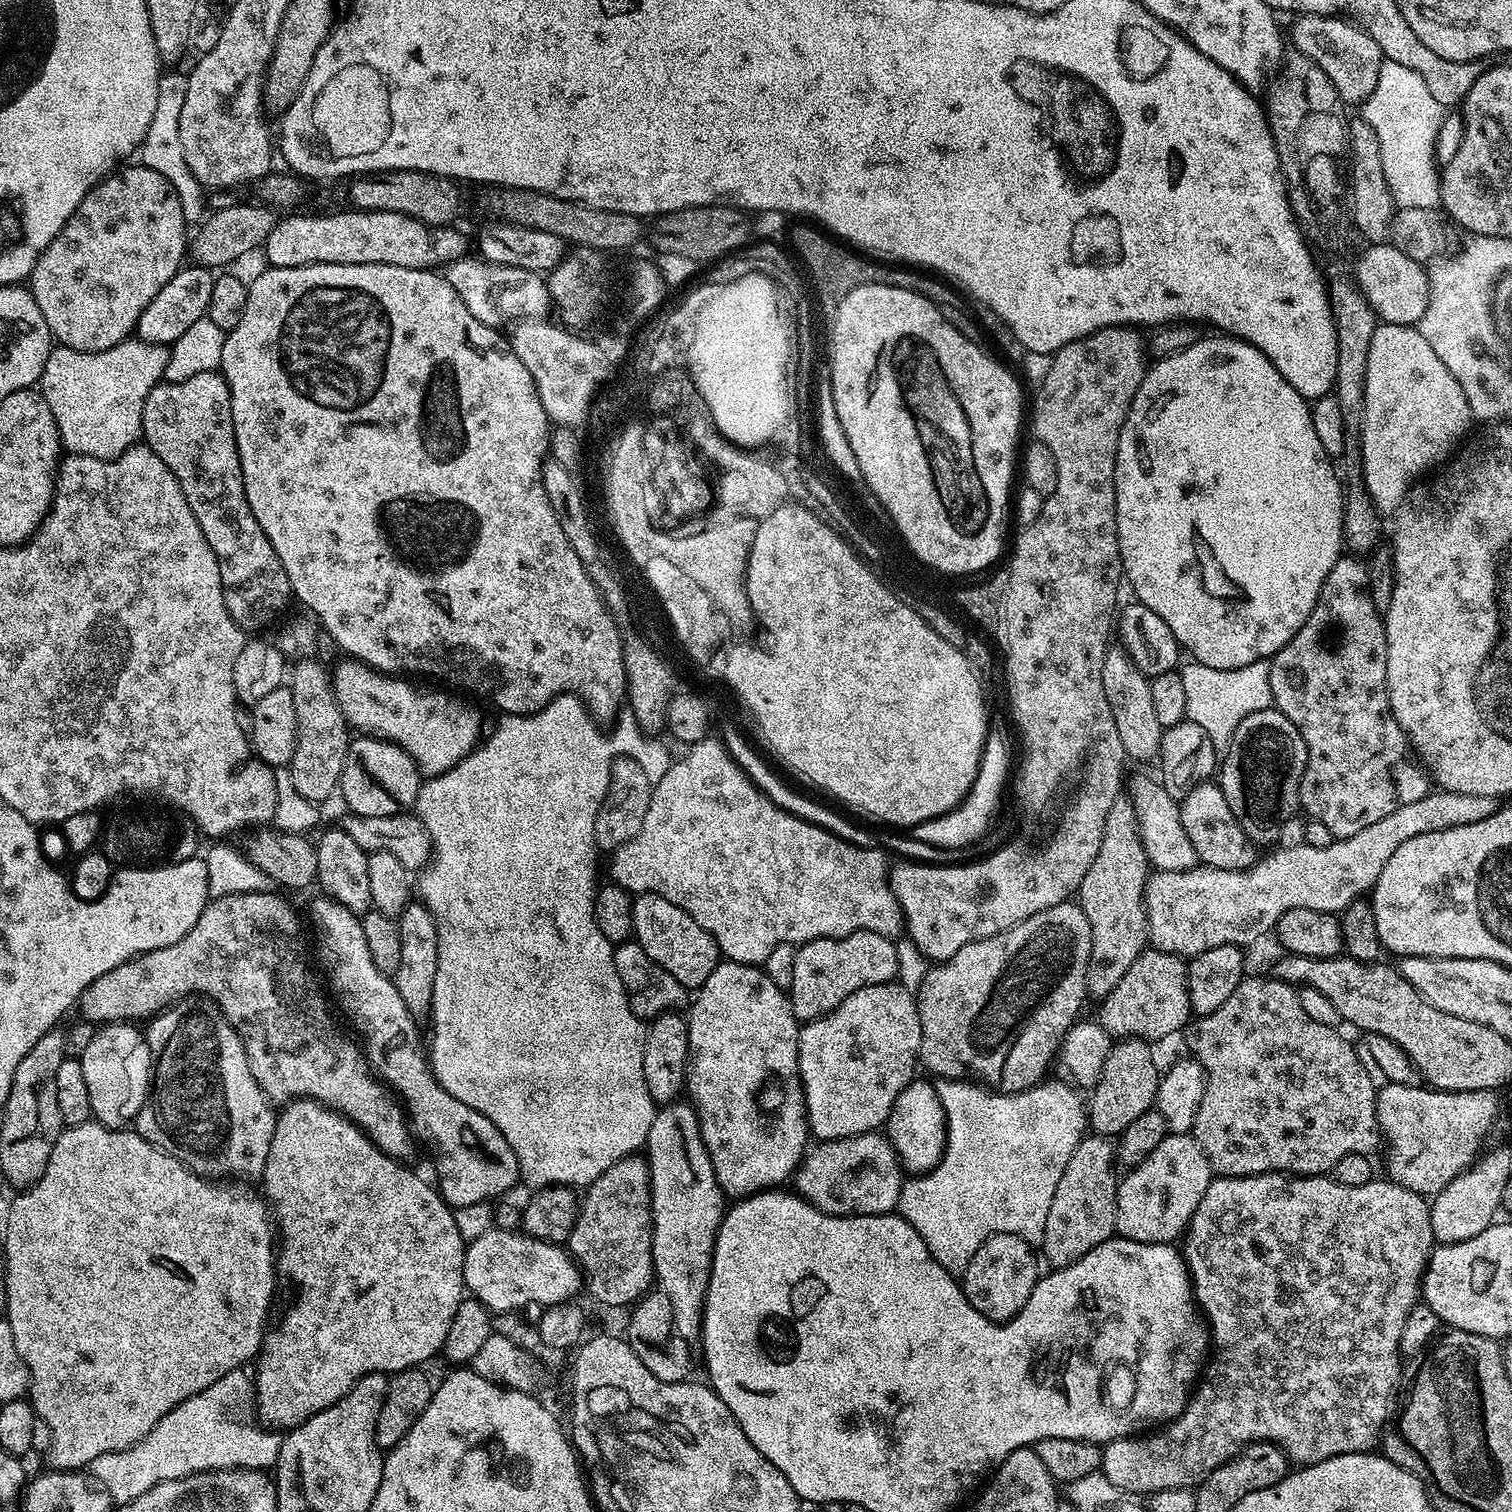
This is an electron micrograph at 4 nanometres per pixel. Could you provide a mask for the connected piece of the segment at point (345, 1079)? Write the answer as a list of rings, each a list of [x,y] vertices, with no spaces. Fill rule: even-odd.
[[[275,891],[250,892],[209,899],[208,905],[204,907],[202,914],[198,918],[198,922],[194,922],[191,930],[182,938],[178,938],[178,942],[174,942],[162,950],[143,952],[142,955],[135,956],[132,960],[127,960],[122,966],[118,966],[106,974],[102,974],[102,978],[98,978],[93,982],[80,996],[78,1012],[81,1013],[79,1015],[83,1019],[93,1022],[144,1022],[164,1011],[165,1008],[169,1008],[176,1001],[184,999],[186,996],[193,994],[206,996],[221,1008],[225,1018],[234,1025],[236,1033],[243,1038],[244,1049],[248,1055],[248,1061],[250,1062],[250,1068],[254,1074],[254,1078],[269,1101],[283,1106],[290,1100],[299,1100],[301,1098],[317,1100],[320,1104],[325,1104],[328,1108],[334,1108],[336,1111],[348,1117],[349,1120],[353,1120],[359,1128],[363,1128],[367,1132],[373,1142],[388,1156],[393,1156],[393,1158],[401,1162],[407,1161],[409,1159],[407,1156],[412,1152],[412,1144],[414,1145],[414,1133],[409,1121],[406,1119],[405,1109],[402,1107],[401,1101],[390,1091],[388,1085],[382,1079],[378,1078],[372,1065],[369,1064],[367,1056],[364,1055],[361,1045],[355,1039],[352,1041],[350,1037],[343,1036],[340,1033],[340,1028],[336,1025],[336,1020],[332,1017],[331,1010],[328,1009],[329,997],[326,995],[326,992],[326,997],[324,997],[324,992],[320,989],[320,984],[316,981],[315,974],[308,969],[308,964],[304,961],[304,940],[300,937],[300,920],[296,917],[295,910],[278,895]]]

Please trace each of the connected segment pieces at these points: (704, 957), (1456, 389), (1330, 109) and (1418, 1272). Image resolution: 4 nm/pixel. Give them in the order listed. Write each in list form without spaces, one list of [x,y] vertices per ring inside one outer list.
[[[653,892],[639,893],[633,899],[632,936],[636,943],[642,946],[644,953],[654,962],[658,962],[658,966],[662,966],[662,970],[666,970],[666,974],[674,974],[674,978],[678,978],[678,982],[685,990],[701,988],[706,982],[706,978],[710,978],[710,974],[714,974],[716,965],[722,960],[720,947],[716,945],[714,938],[710,934],[706,934],[706,930],[702,930],[702,926],[698,926],[698,922],[694,922],[694,918],[690,918],[690,914],[686,914],[686,910],[674,906],[674,902],[666,902],[666,898]]]
[[[1377,323],[1374,338],[1370,338],[1370,354],[1366,358],[1364,422],[1360,425],[1360,466],[1364,485],[1378,511],[1382,514],[1395,513],[1405,494],[1423,477],[1420,475],[1430,471],[1435,464],[1443,465],[1461,447],[1462,441],[1469,435],[1468,427],[1471,424],[1474,424],[1474,417],[1470,402],[1466,402],[1466,394],[1462,386],[1458,386],[1458,378],[1454,378],[1442,358],[1434,354],[1434,346],[1422,338],[1419,327]]]
[[[1292,54],[1283,65],[1284,73],[1280,81],[1269,87],[1268,104],[1266,100],[1266,119],[1272,130],[1274,146],[1280,159],[1280,164],[1288,164],[1288,172],[1292,176],[1302,176],[1302,166],[1306,165],[1309,157],[1319,155],[1319,152],[1336,150],[1343,153],[1346,148],[1346,134],[1341,129],[1346,120],[1345,114],[1340,113],[1342,101],[1334,90],[1330,78],[1322,74],[1322,70],[1313,60],[1306,56]]]
[[[1263,1172],[1257,1176],[1222,1176],[1213,1179],[1206,1194],[1202,1194],[1202,1202],[1198,1202],[1198,1210],[1194,1210],[1192,1221],[1186,1229],[1188,1245],[1183,1245],[1182,1255],[1188,1264],[1197,1305],[1210,1325],[1210,1340],[1214,1351],[1203,1369],[1198,1387],[1191,1393],[1188,1405],[1179,1418],[1152,1434],[1157,1436],[1152,1436],[1149,1440],[1143,1440],[1145,1437],[1137,1434],[1127,1440],[1115,1440],[1103,1445],[1100,1471],[1113,1486],[1124,1492],[1141,1494],[1165,1492],[1175,1488],[1192,1490],[1215,1468],[1237,1456],[1247,1444],[1276,1444],[1293,1465],[1303,1466],[1317,1464],[1326,1458],[1342,1454],[1370,1452],[1381,1443],[1382,1433],[1388,1424],[1388,1415],[1392,1412],[1392,1403],[1396,1400],[1396,1391],[1400,1388],[1402,1326],[1406,1326],[1410,1310],[1421,1299],[1422,1277],[1434,1247],[1430,1222],[1432,1210],[1425,1197],[1414,1190],[1406,1190],[1406,1186],[1398,1186],[1387,1178],[1368,1180],[1365,1184],[1339,1184],[1332,1178],[1328,1174],[1293,1176],[1283,1172]]]

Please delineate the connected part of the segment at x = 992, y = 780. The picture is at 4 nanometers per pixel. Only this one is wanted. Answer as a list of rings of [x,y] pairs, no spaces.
[[[993,715],[988,722],[988,733],[984,739],[982,758],[978,766],[978,774],[972,783],[972,789],[961,801],[959,808],[951,808],[947,816],[937,816],[935,820],[927,820],[921,824],[913,824],[910,828],[911,839],[918,842],[934,844],[944,850],[950,850],[963,840],[976,840],[992,824],[996,811],[1000,808],[1000,799],[1004,796],[1004,787],[1009,787],[1012,768],[1012,736],[1008,733],[1009,721]]]

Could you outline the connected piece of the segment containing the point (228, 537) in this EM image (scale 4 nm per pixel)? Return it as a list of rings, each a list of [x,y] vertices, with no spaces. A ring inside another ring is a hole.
[[[213,371],[196,374],[185,381],[155,384],[144,399],[142,440],[150,450],[154,450],[154,454],[158,454],[158,458],[162,458],[162,462],[166,462],[166,466],[170,466],[170,474],[178,478],[178,486],[182,486],[182,494],[186,494],[186,502],[190,510],[194,510],[194,518],[198,518],[198,526],[202,526],[202,534],[206,542],[210,542],[210,550],[214,550],[214,558],[218,558],[222,598],[230,618],[234,618],[245,633],[259,633],[256,631],[266,627],[287,606],[288,600],[293,599],[293,594],[290,578],[286,578],[286,570],[282,570],[282,562],[278,562],[278,554],[274,554],[270,538],[262,534],[262,526],[258,526],[258,518],[254,518],[250,502],[246,502],[242,466],[234,438],[230,390],[224,377],[219,371]]]

